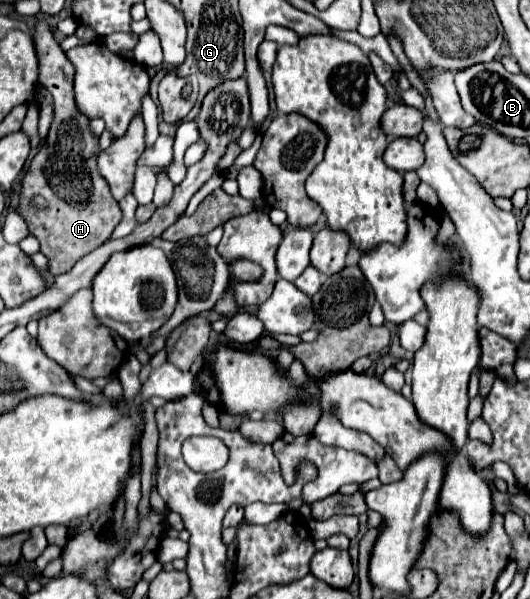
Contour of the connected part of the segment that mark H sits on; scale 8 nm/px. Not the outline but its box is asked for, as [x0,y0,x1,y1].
[16,21,122,277]

